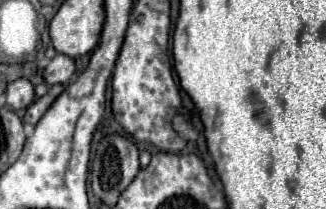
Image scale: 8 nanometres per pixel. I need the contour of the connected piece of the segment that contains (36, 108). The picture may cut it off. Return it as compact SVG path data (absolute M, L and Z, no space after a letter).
M55 84L55 86L51 86L49 92L47 92L45 96L37 98L37 100L27 108L27 112L25 112L25 122L29 122L29 124L35 126L35 124L41 120L41 116L47 112L47 108L55 102L55 98L57 98L63 90L65 90L63 84Z

